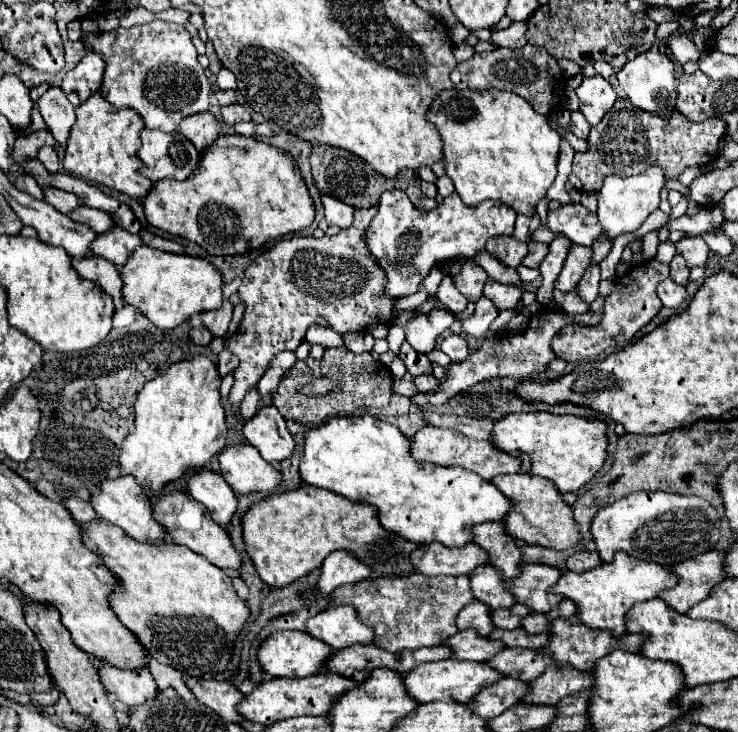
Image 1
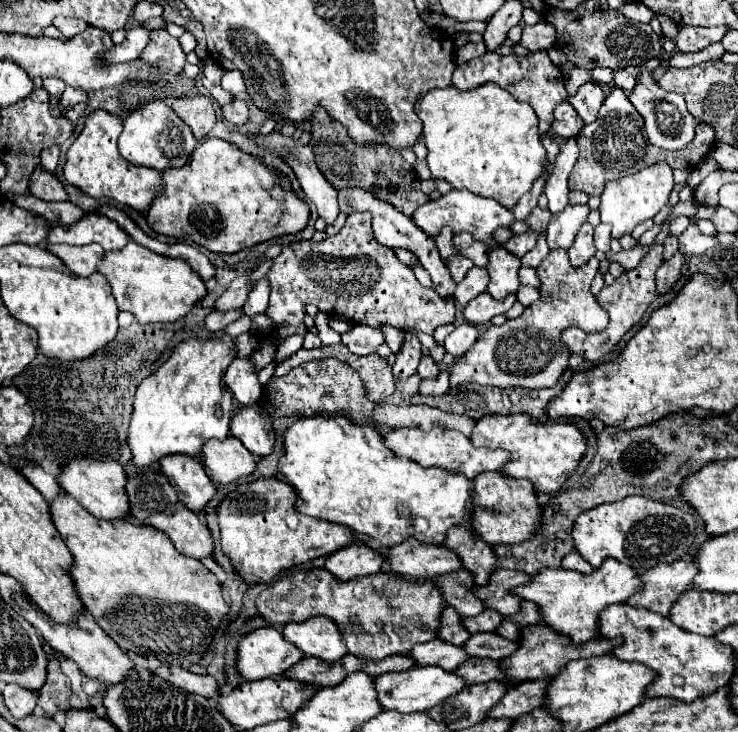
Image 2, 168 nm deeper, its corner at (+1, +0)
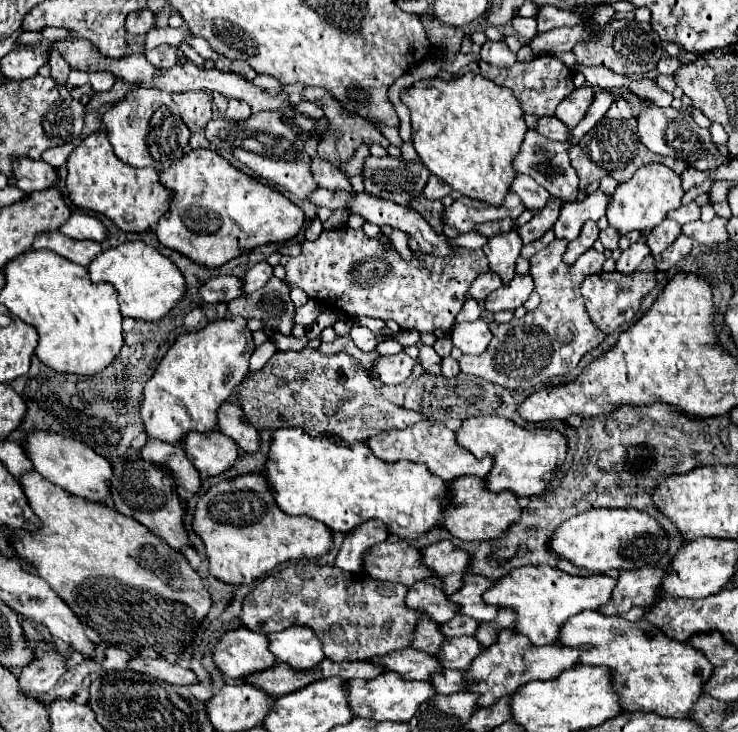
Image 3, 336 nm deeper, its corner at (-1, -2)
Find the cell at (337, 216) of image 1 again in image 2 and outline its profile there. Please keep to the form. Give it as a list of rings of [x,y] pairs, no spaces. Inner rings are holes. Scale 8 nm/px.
[[[272,132],[264,138],[256,136],[256,140],[260,144],[264,144],[270,152],[276,152],[278,156],[282,156],[292,166],[304,194],[316,204],[320,218],[324,218],[326,224],[332,224],[340,212],[338,210],[338,192],[320,174],[316,162],[314,162],[312,150],[308,146],[306,148],[300,146],[298,140],[292,140],[288,136],[276,134],[276,132]]]

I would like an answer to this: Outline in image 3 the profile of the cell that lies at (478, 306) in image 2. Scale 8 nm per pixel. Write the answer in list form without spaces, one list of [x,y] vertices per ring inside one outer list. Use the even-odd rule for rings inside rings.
[[[516,274],[516,278],[508,286],[496,290],[494,294],[490,294],[486,298],[486,302],[484,302],[486,310],[488,312],[514,310],[514,308],[522,306],[528,300],[528,296],[532,294],[532,290],[534,290],[532,276],[530,274],[526,274],[526,276],[524,274]]]

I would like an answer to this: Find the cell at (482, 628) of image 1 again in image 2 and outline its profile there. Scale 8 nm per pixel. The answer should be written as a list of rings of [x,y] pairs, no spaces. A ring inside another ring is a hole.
[[[444,608],[440,622],[442,622],[440,630],[438,630],[440,638],[444,638],[452,644],[458,644],[458,646],[462,646],[464,640],[468,640],[470,632],[464,632],[464,626],[460,624],[460,616],[458,616],[456,608]]]

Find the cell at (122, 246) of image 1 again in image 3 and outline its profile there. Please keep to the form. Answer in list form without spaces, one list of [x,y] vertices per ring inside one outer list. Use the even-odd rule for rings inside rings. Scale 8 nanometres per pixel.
[[[72,212],[70,218],[60,226],[60,232],[74,240],[102,242],[106,238],[106,228],[102,226],[102,222],[86,212]]]

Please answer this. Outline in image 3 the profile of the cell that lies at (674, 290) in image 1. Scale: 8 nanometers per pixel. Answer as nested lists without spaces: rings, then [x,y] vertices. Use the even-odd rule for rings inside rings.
[[[680,234],[662,254],[654,256],[656,270],[668,270],[670,266],[674,266],[678,260],[682,260],[692,250],[692,244],[694,244],[692,238],[688,238],[686,234]]]

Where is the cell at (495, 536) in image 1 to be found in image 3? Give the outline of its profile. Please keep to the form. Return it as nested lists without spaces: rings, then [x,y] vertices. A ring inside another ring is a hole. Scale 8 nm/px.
[[[442,540],[426,546],[422,552],[422,564],[442,580],[442,590],[452,596],[462,586],[462,576],[468,572],[470,556],[456,548],[450,540]]]

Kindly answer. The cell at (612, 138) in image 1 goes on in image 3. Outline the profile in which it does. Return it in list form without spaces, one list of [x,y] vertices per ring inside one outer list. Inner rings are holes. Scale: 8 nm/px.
[[[616,100],[610,110],[606,112],[606,116],[602,120],[596,122],[596,126],[586,132],[582,136],[582,142],[578,142],[578,146],[570,146],[568,148],[568,154],[570,154],[570,162],[572,162],[572,168],[576,170],[578,178],[580,178],[580,188],[586,190],[586,186],[590,182],[600,182],[600,178],[604,176],[612,176],[616,178],[618,182],[626,182],[632,178],[632,174],[650,164],[650,162],[660,162],[660,164],[666,164],[668,168],[672,168],[676,174],[682,174],[682,170],[686,168],[686,164],[682,160],[672,160],[672,158],[664,158],[664,156],[658,156],[650,150],[646,150],[646,146],[640,142],[638,138],[638,132],[636,132],[636,118],[632,114],[632,108],[626,100]]]

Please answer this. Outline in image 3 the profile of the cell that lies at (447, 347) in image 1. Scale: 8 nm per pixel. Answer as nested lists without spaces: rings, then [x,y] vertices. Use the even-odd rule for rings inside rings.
[[[484,320],[460,322],[452,330],[452,342],[464,354],[482,354],[492,340],[492,332]]]

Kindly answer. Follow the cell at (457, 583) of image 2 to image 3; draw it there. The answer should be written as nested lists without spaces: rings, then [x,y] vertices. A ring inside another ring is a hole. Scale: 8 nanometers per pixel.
[[[430,576],[416,582],[406,594],[406,606],[412,610],[422,610],[428,618],[442,624],[458,614],[458,606],[448,600],[448,594],[442,590],[440,580]]]

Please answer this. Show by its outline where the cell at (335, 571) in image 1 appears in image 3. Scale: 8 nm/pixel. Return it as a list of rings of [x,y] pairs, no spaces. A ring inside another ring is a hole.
[[[370,520],[370,522],[362,522],[362,526],[358,526],[358,530],[352,530],[344,542],[342,548],[336,556],[336,566],[346,570],[346,572],[362,572],[362,556],[368,552],[370,546],[384,542],[388,538],[388,530],[386,524],[378,522],[378,520]]]

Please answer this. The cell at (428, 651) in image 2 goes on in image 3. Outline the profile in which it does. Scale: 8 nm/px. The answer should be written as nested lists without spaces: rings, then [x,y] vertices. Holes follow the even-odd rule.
[[[414,648],[394,650],[394,654],[386,654],[382,658],[372,658],[370,662],[382,666],[388,672],[396,672],[406,680],[430,680],[432,674],[442,670],[438,660],[430,654],[418,652]]]

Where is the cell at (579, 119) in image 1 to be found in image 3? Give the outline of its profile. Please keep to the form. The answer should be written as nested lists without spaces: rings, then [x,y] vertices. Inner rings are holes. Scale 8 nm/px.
[[[538,118],[536,122],[536,132],[550,138],[550,140],[558,140],[558,142],[566,142],[568,136],[568,128],[556,118]]]

